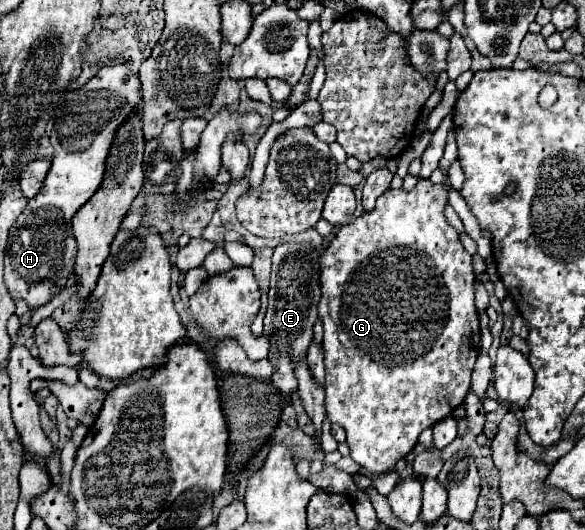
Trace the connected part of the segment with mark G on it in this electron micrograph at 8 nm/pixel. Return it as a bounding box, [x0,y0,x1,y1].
[318,179,480,475]

